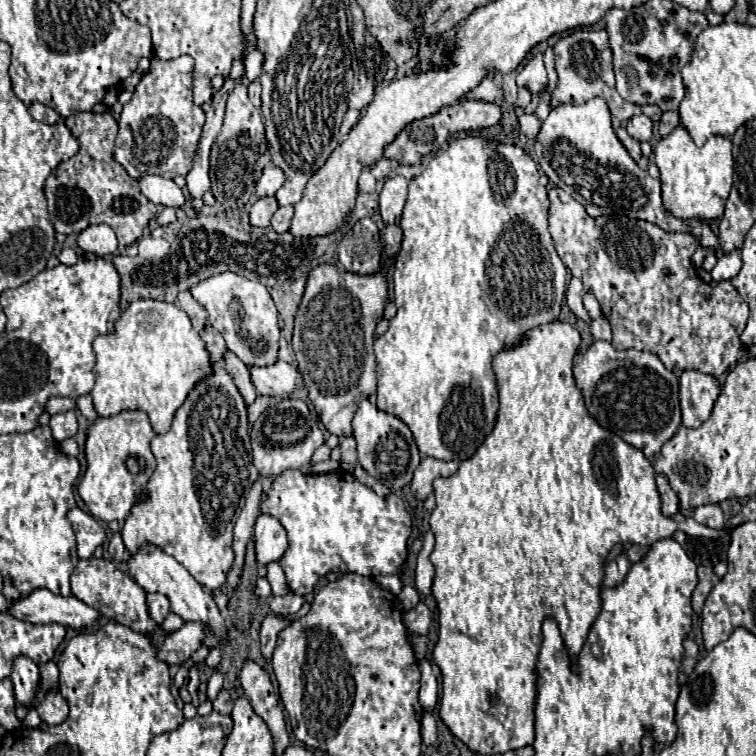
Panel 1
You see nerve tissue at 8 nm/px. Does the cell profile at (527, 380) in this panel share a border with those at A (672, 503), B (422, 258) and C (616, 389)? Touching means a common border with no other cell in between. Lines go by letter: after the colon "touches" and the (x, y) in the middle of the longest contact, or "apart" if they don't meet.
A: touches (660, 498)
B: touches (497, 383)
C: touches (595, 418)

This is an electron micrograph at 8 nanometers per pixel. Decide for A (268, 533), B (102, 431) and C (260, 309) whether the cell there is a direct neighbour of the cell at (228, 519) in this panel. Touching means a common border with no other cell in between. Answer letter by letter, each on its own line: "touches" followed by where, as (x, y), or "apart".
A: apart
B: touches (147, 481)
C: touches (209, 319)

